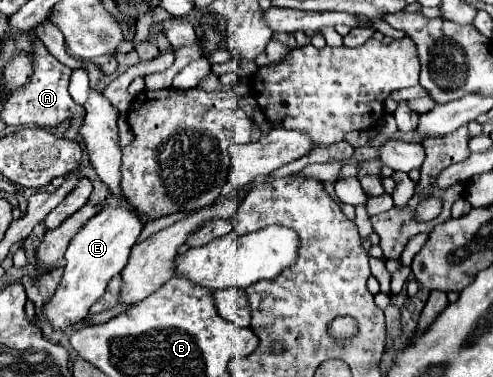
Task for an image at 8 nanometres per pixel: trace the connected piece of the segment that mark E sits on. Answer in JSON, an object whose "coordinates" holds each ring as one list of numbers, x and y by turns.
{"coordinates":[[104,207,72,237,66,251,62,281,46,305,46,319,54,325,54,329,66,329,86,317,88,309,104,295,110,279,126,267,130,251,136,245,142,227,144,223,140,221,138,213,134,213,134,209]]}

